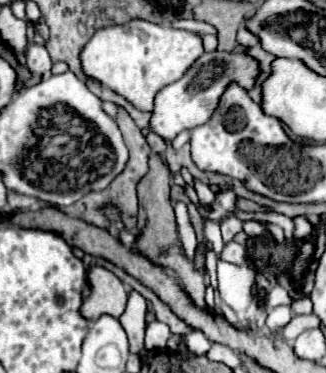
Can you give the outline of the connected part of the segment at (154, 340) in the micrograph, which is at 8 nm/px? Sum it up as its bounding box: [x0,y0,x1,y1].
[145,320,171,350]

